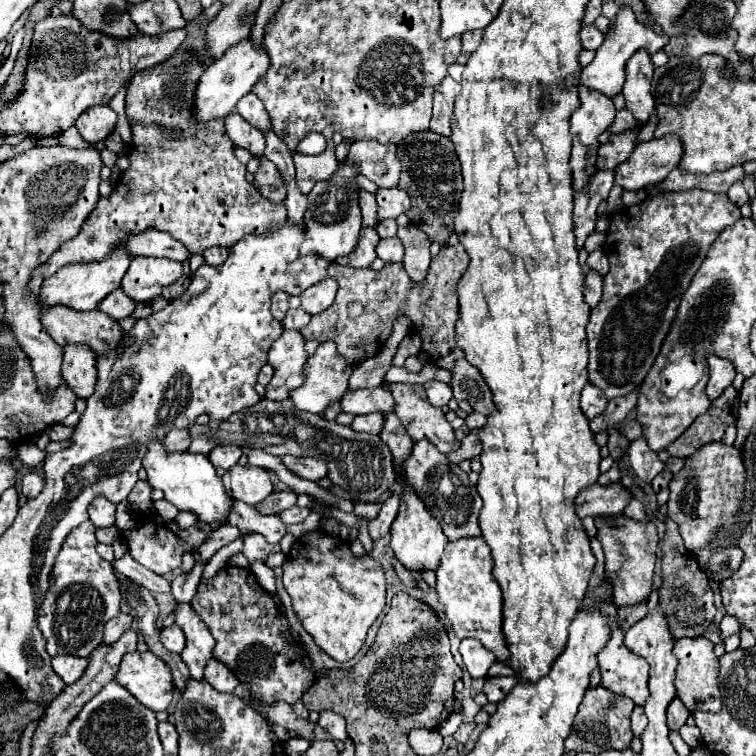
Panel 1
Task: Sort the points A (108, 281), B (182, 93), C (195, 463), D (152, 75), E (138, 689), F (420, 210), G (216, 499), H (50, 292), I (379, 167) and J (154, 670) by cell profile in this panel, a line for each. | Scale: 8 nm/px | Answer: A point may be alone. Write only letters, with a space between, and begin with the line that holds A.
A H
B D
C G
E J
F
I

